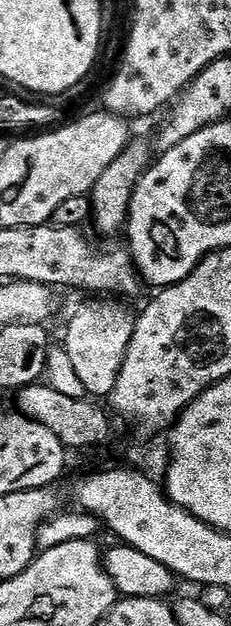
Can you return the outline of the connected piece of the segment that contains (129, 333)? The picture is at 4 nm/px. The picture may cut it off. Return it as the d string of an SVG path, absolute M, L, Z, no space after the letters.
M96 296L92 302L84 302L72 314L68 322L68 335L62 342L70 361L82 380L88 396L96 400L107 399L118 384L120 369L126 360L130 340L134 336L137 315L127 310L125 303L108 296Z

